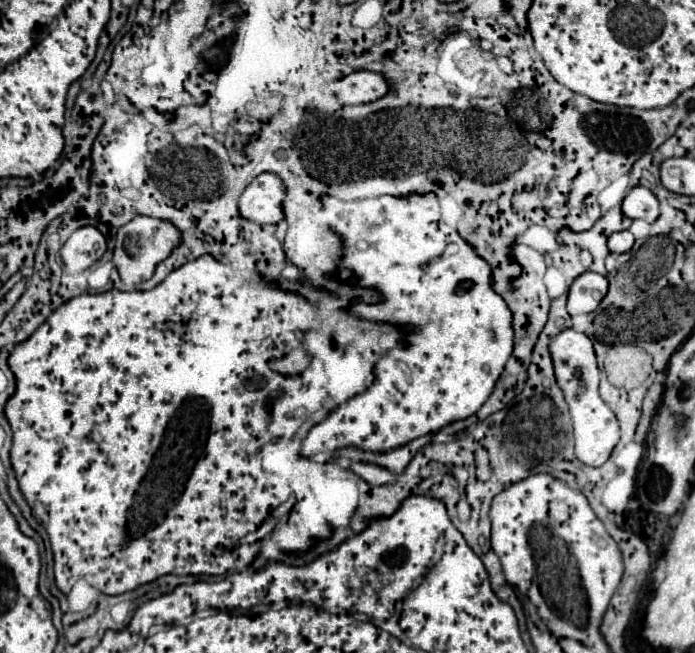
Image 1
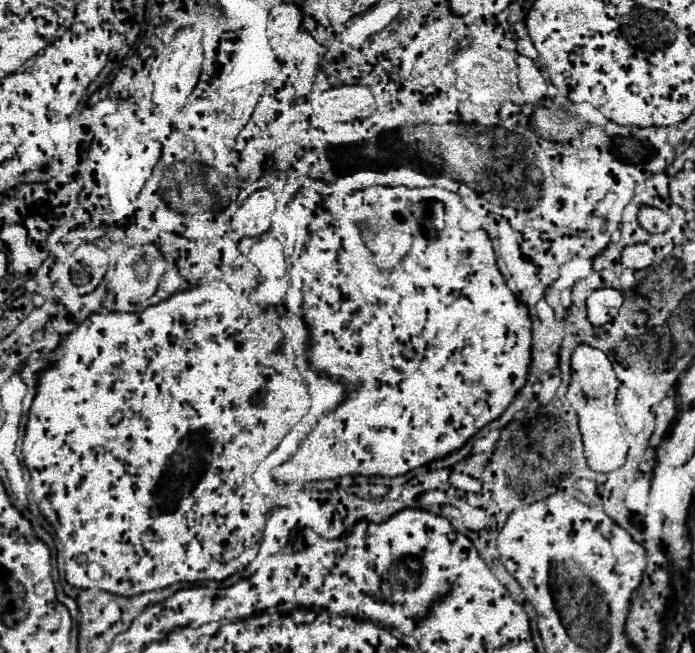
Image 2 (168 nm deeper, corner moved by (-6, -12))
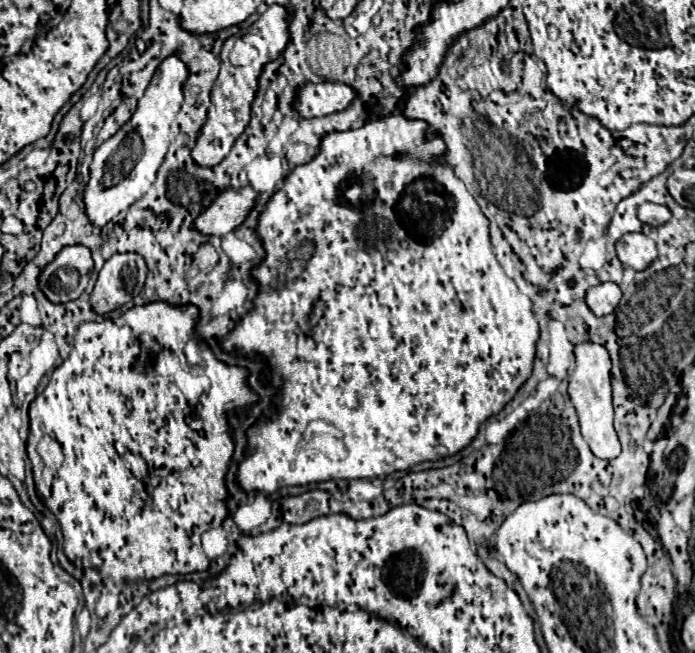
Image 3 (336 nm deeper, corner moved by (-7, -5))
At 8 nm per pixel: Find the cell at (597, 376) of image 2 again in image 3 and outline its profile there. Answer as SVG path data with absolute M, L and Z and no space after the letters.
M596 343L576 345L574 355L576 355L576 369L568 381L568 397L576 407L582 435L596 457L614 459L620 455L620 441L612 425L614 411L612 411L612 389L610 389L610 355L602 345Z

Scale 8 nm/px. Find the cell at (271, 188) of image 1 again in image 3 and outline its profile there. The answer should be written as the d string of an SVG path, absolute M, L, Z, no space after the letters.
M250 187L224 189L194 221L192 227L202 235L222 237L234 231L254 207L256 191Z

